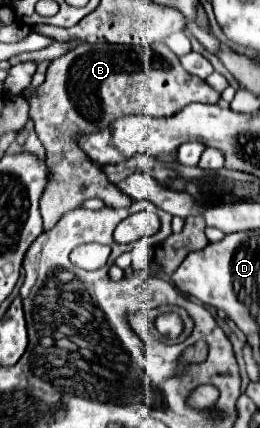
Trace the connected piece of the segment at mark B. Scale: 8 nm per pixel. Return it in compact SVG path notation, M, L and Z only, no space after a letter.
M82 44L52 60L46 80L28 90L30 96L26 100L30 104L30 118L46 148L48 186L40 198L44 230L52 228L64 212L80 206L88 198L100 198L110 208L128 208L132 198L108 180L106 172L82 152L78 140L108 128L122 116L160 116L160 50L140 46L138 54L138 46Z

